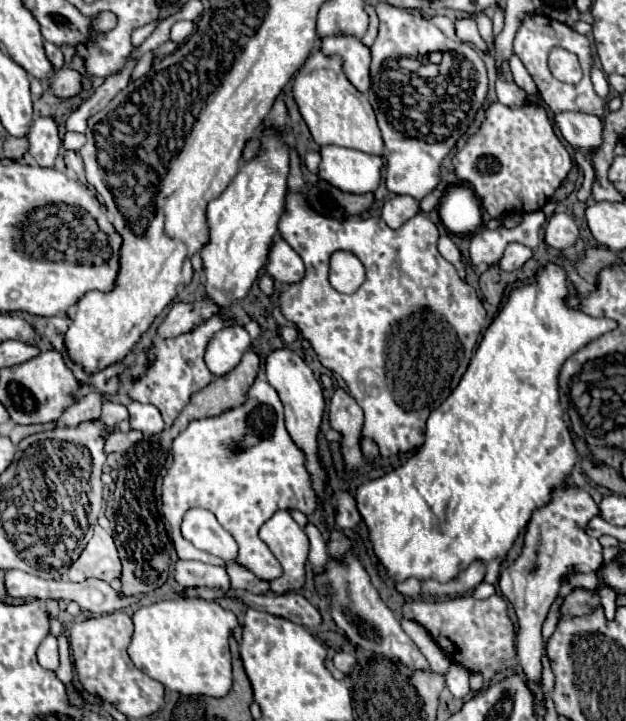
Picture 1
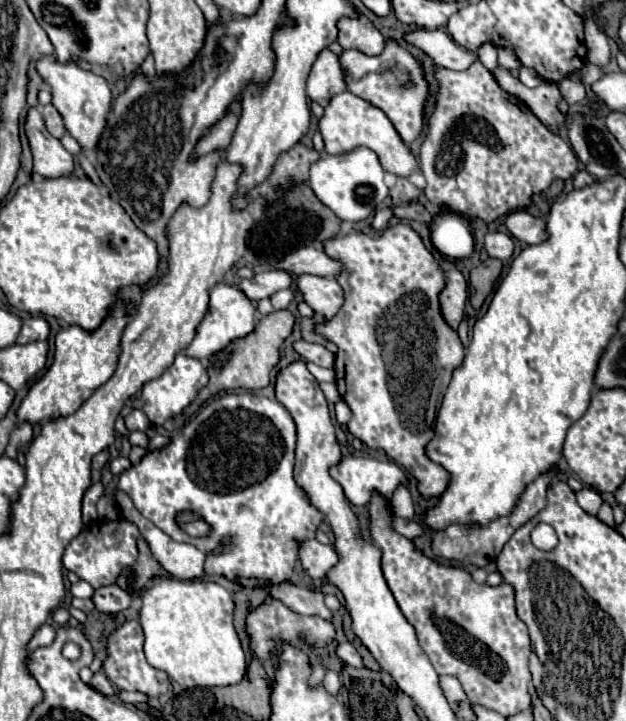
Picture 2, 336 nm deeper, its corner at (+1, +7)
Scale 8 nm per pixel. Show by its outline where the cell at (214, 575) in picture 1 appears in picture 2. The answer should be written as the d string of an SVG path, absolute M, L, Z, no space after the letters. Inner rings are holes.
M119 488L115 490L115 502L121 510L121 514L135 522L141 530L141 536L147 540L153 558L173 576L179 580L193 580L203 576L203 564L205 564L205 554L197 550L193 544L185 542L175 542L171 540L163 530L159 530L151 520L141 516L141 512L133 506L131 498L121 492Z

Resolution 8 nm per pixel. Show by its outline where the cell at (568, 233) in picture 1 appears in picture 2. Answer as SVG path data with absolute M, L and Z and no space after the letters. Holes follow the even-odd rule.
M525 210L511 212L505 218L505 226L507 226L511 236L515 236L517 240L527 242L527 244L539 244L539 242L543 242L547 238L545 220L543 218L535 218Z

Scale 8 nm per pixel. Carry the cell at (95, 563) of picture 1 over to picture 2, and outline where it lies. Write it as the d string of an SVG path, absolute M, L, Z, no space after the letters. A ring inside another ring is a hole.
M119 518L119 520L107 520L107 522L95 522L87 524L79 536L75 536L63 554L63 566L71 572L75 572L81 580L89 582L93 588L115 584L117 576L123 568L135 562L137 558L137 536L139 530L131 520Z

